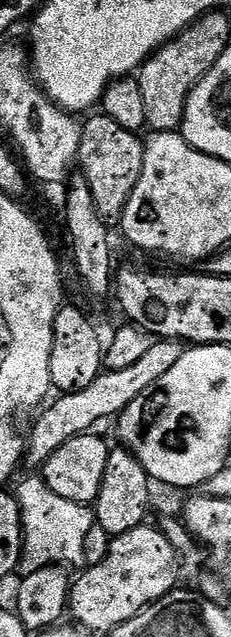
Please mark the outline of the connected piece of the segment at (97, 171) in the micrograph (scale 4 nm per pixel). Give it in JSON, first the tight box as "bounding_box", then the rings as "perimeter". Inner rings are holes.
{"bounding_box":[77,113,145,221],"perimeter":[[[104,113],[93,114],[88,116],[89,120],[84,120],[81,128],[81,144],[77,154],[79,174],[87,181],[91,197],[95,197],[95,209],[102,219],[117,221],[124,213],[135,185],[139,185],[139,177],[143,173],[145,144],[138,132],[123,129],[123,125],[111,121],[111,117]]]}

